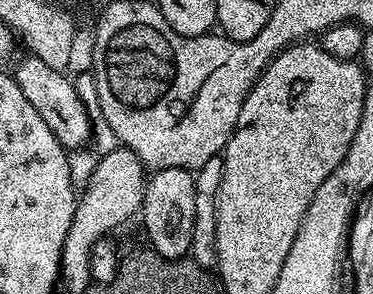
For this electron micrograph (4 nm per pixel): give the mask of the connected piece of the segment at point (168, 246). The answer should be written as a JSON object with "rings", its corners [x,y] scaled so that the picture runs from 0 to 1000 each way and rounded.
{"rings":[[[418,575],[394,602],[383,653],[383,779],[394,789],[391,830],[426,874],[475,881],[504,871],[517,813],[517,745],[528,718],[523,609],[509,575]]]}

